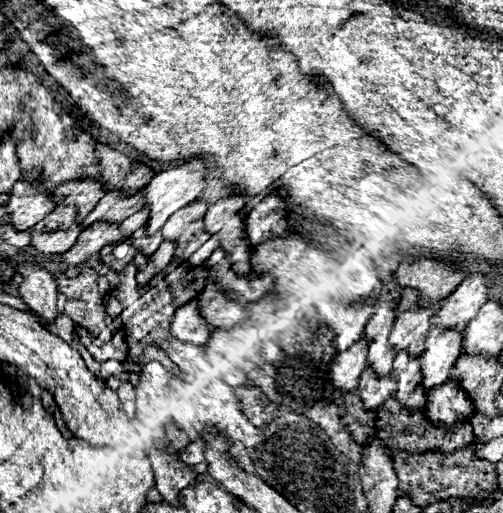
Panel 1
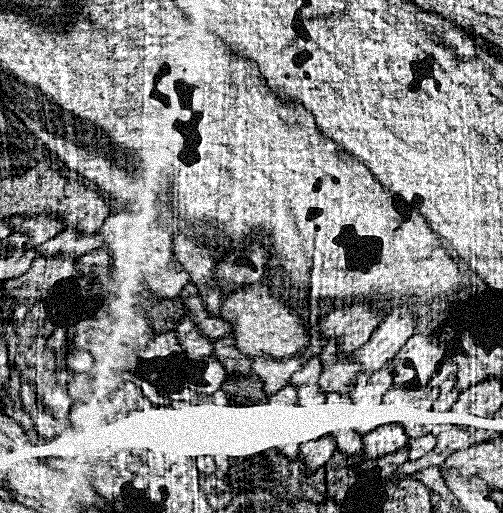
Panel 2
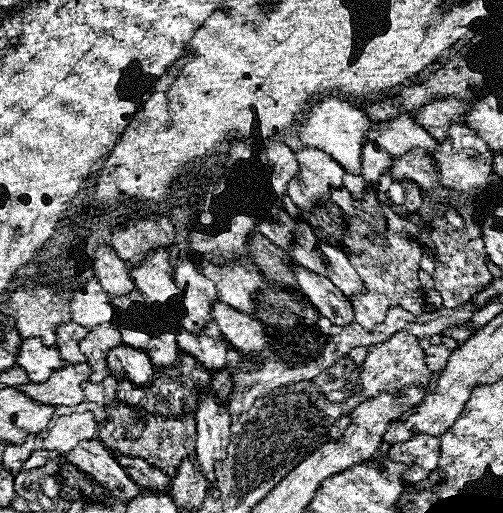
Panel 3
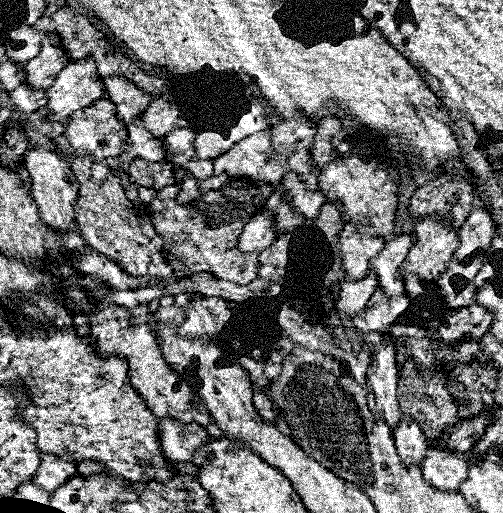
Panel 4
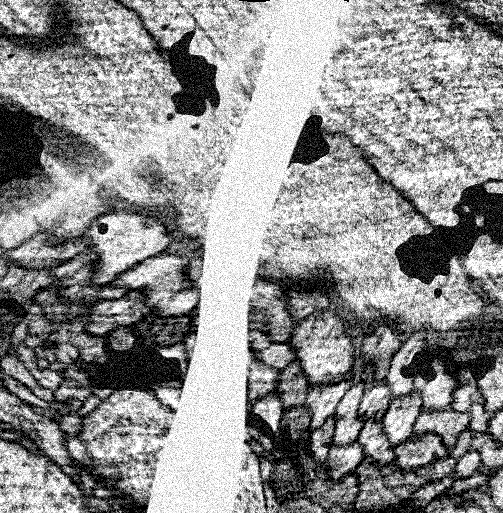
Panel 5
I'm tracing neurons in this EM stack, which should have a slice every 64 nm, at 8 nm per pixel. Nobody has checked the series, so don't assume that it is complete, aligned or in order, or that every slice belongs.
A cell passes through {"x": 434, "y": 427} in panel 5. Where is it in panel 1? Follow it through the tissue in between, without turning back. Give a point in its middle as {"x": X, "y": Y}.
{"x": 481, "y": 379}

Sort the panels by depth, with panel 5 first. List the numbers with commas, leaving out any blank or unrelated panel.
5, 2, 1, 3, 4

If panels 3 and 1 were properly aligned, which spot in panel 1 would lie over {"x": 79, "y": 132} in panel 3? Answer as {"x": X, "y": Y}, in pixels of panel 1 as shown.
{"x": 497, "y": 161}

